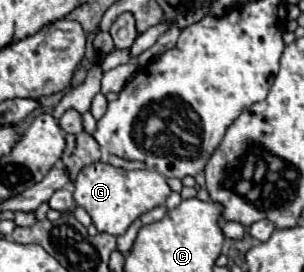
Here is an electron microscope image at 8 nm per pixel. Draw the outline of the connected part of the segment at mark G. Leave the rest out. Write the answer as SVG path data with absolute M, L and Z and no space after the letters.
M95 162L91 166L85 166L77 174L73 198L77 206L87 210L87 214L93 218L93 224L97 226L99 232L119 236L141 214L153 210L155 206L163 206L169 194L171 194L171 188L167 186L167 180L155 170L127 172L121 168L113 168L111 164L105 164L105 162Z

